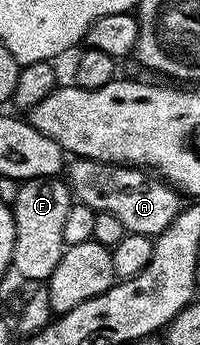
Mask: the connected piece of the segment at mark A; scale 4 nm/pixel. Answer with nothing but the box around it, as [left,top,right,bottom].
[66,158,182,236]

